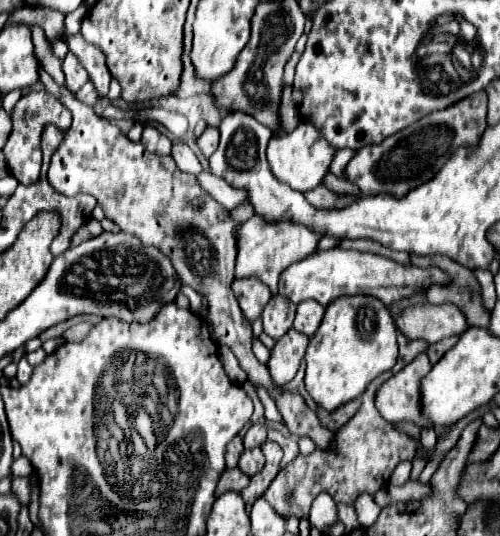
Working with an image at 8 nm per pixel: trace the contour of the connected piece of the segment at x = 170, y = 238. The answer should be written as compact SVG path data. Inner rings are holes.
M31 25L31 33L35 43L35 57L61 87L61 103L73 115L73 125L51 159L47 173L51 187L65 197L73 197L77 193L93 195L97 199L97 205L103 209L105 219L111 219L119 227L119 231L137 235L145 245L153 245L161 253L165 253L171 259L177 275L181 277L181 283L189 285L207 299L207 327L215 343L231 347L241 369L247 373L247 379L269 389L269 395L275 397L289 433L297 437L309 437L319 449L329 449L333 445L333 433L321 427L317 415L305 405L301 395L273 387L267 367L261 365L251 351L251 323L241 313L231 291L231 283L235 279L233 271L237 257L239 223L235 223L229 211L201 189L195 175L179 171L171 157L145 151L141 143L129 141L113 121L101 119L93 113L93 107L79 103L75 95L65 89L61 59L53 55L43 29L39 25Z

